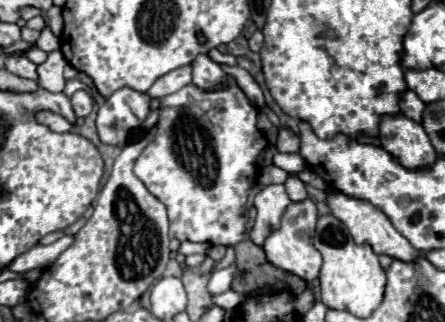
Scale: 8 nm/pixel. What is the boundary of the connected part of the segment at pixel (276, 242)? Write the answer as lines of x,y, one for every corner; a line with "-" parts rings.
306,199
306,201
300,201
300,203
290,203
284,217
282,217
282,225
280,229
272,231
264,243
264,251
266,251
266,259
286,271
286,273
292,273
300,279
304,279
306,287
308,289
314,289
314,281
318,279
320,275
320,267
322,267
322,255
316,251
316,247
312,245
312,233
314,233
314,227
316,227
316,221
318,221
318,213
316,213
316,205

